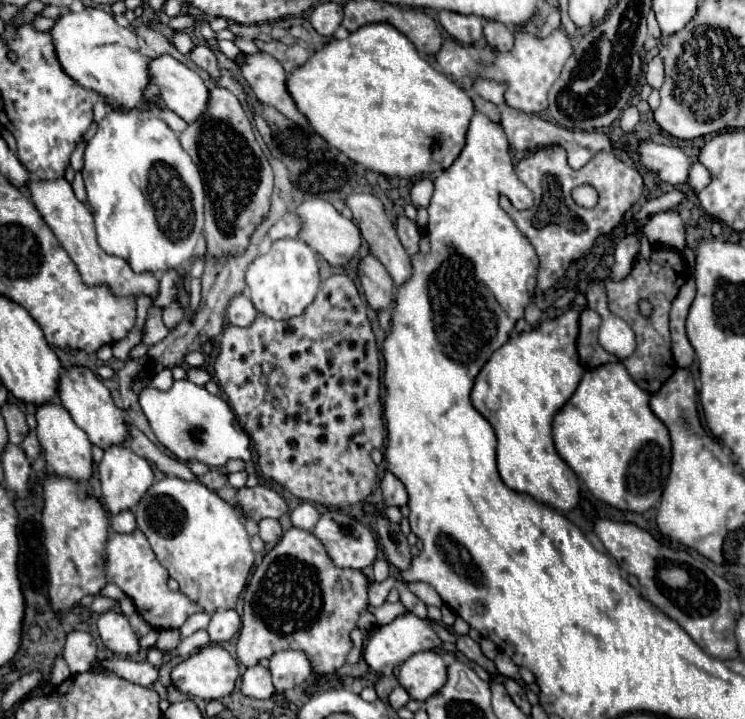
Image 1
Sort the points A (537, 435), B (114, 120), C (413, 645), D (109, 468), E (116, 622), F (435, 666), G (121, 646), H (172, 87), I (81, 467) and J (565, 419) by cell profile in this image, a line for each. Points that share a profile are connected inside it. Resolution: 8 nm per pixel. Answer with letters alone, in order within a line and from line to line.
A
B
C
D
E G
F
H
I
J

